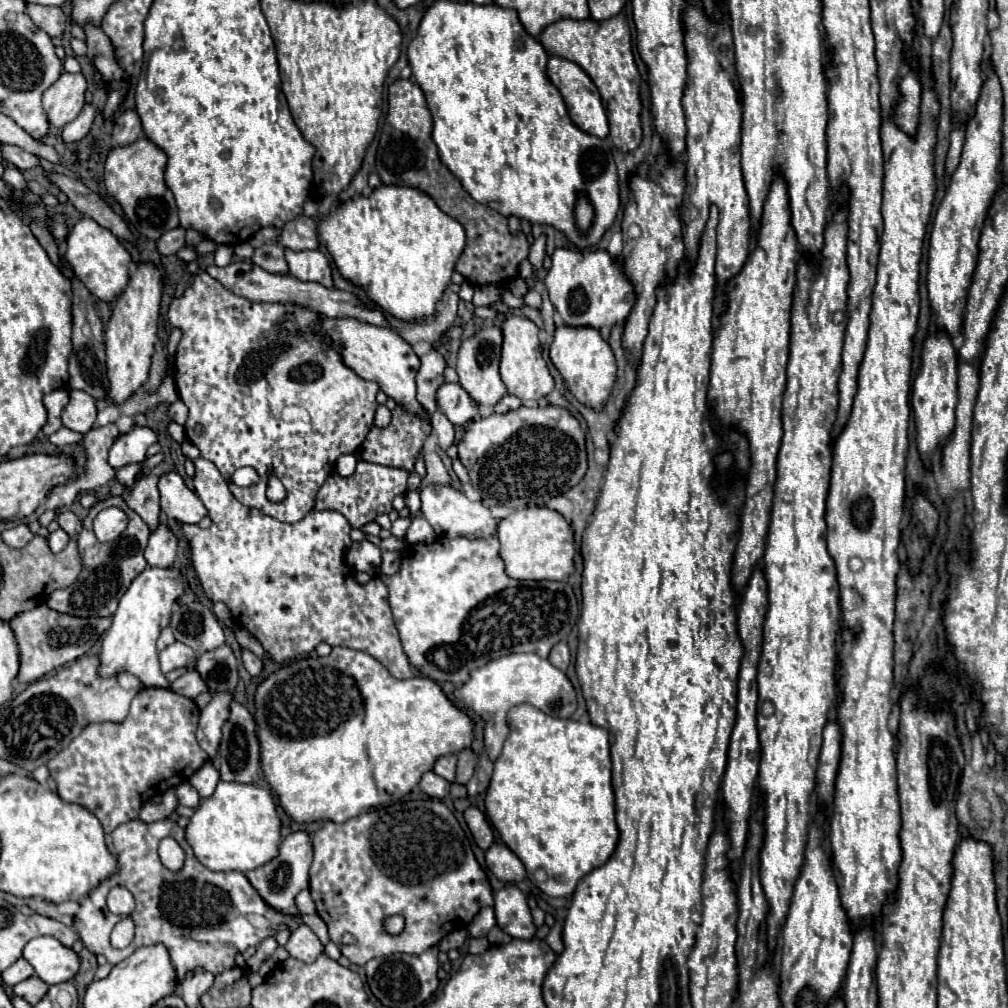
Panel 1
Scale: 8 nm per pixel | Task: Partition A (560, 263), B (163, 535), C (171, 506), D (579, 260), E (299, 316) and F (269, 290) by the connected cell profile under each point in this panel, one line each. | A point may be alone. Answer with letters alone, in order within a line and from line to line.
A D
B
C
E
F

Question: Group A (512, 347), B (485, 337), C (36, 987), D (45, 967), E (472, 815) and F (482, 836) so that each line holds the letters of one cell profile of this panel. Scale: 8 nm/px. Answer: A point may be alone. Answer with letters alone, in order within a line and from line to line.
A
B
C
D
E F

